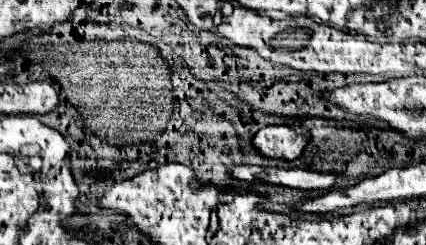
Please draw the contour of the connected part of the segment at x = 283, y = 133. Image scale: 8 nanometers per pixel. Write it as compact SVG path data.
M273 125L273 127L259 129L251 143L267 159L293 161L301 155L307 141L309 141L309 135L297 135L291 131L289 125Z

